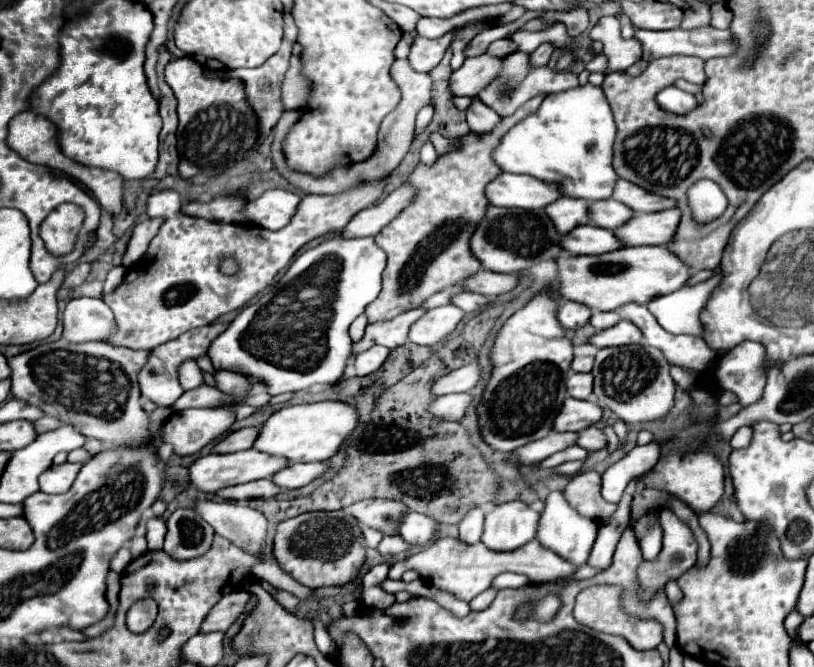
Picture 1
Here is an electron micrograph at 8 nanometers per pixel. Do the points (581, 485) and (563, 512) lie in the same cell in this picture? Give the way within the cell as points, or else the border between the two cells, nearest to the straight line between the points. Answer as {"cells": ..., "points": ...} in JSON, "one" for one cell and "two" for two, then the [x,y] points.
{"cells":"two","points":[[563,491],[563,495],[566,495],[572,508],[575,508],[580,514],[587,516],[590,520],[600,522]]}

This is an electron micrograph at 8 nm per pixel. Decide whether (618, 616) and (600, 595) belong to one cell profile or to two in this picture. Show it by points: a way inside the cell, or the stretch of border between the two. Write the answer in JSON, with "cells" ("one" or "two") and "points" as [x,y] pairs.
{"cells":"one","points":[[605,608]]}

